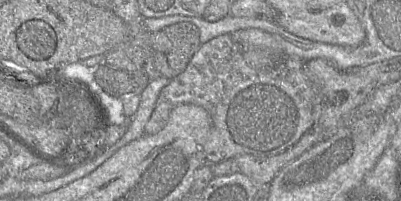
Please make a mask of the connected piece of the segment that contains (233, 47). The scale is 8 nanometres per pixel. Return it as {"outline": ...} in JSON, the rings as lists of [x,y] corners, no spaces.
{"outline":[[[226,33],[200,45],[186,69],[170,79],[156,100],[154,110],[146,123],[145,134],[160,132],[170,113],[179,104],[195,104],[205,108],[211,116],[211,128],[204,145],[205,162],[215,165],[238,155],[268,157],[277,155],[295,144],[314,125],[316,87],[304,73],[306,62],[284,54],[281,49],[245,49]]]}

